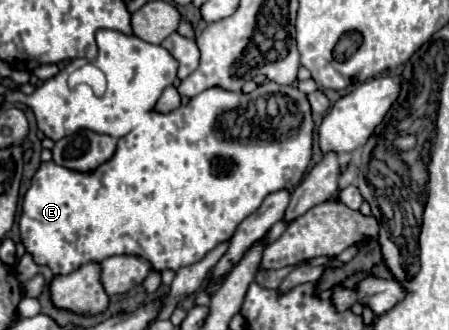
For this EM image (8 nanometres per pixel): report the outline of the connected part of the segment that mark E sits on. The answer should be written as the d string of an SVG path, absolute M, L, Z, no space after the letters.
M264 82L250 94L212 88L212 90L204 90L204 94L198 94L196 98L190 98L184 106L180 106L178 110L174 110L170 114L156 114L152 110L152 112L146 112L144 118L146 120L140 126L136 126L136 130L132 130L130 134L126 134L118 140L116 154L104 166L100 166L96 172L76 174L72 170L64 170L62 166L56 166L54 162L42 162L40 164L38 172L32 178L32 186L24 194L22 214L20 214L20 222L18 222L20 224L20 236L22 236L22 242L26 246L26 252L30 252L34 256L36 264L48 266L54 274L70 274L70 272L74 272L76 268L80 268L88 262L102 262L104 258L110 258L110 256L116 256L116 254L140 256L144 260L148 260L154 266L154 270L158 270L158 272L162 272L164 268L180 270L184 266L196 264L212 248L226 242L234 234L236 226L248 214L252 214L260 208L260 204L264 202L264 198L268 194L272 194L276 190L282 190L282 188L284 190L294 190L300 184L300 180L304 178L304 172L308 170L308 164L312 160L312 132L314 132L312 110L310 110L306 94L300 92L294 86Z

